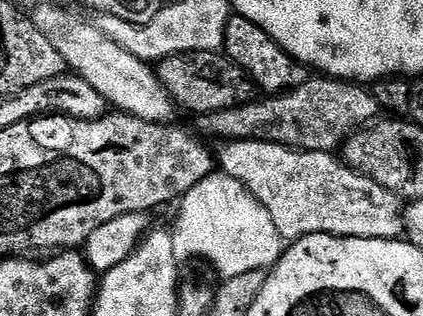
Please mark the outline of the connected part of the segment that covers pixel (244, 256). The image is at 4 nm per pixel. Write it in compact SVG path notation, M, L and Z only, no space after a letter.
M216 171L183 196L178 205L179 214L174 228L171 228L172 250L179 264L185 264L190 258L203 258L211 268L224 279L239 274L250 273L251 270L267 270L273 267L284 251L283 237L275 228L274 219L253 194L238 179L222 171Z

